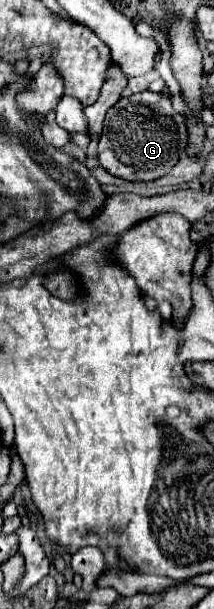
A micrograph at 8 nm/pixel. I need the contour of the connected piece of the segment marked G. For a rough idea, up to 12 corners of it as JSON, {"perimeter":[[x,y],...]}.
{"perimeter":[[167,93],[119,99],[99,163],[127,181],[167,175],[187,147]]}

